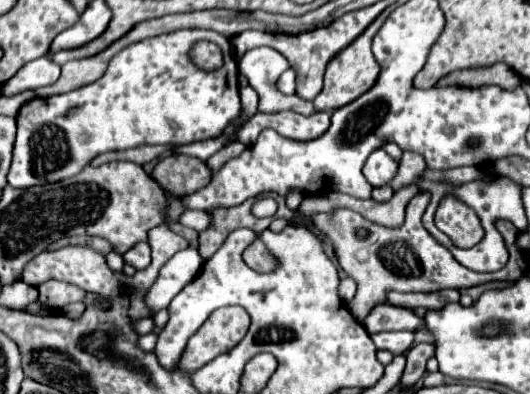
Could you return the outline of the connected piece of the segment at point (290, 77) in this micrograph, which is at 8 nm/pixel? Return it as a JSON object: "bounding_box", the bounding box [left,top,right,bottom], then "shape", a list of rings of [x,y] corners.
{"bounding_box":[277,70,295,94],"shape":[[[293,70],[283,72],[283,76],[281,76],[279,82],[277,82],[277,88],[279,88],[283,94],[295,94],[295,72],[293,72]]]}

